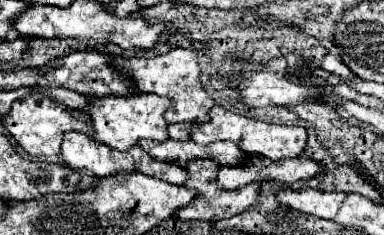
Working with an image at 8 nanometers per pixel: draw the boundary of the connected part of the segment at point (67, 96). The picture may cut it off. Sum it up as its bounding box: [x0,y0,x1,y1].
[33,88,89,110]

